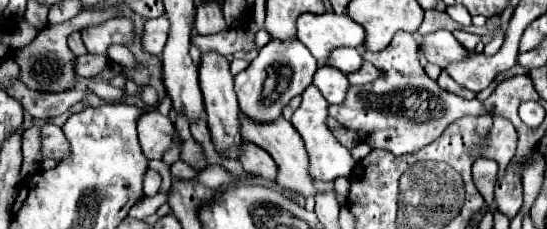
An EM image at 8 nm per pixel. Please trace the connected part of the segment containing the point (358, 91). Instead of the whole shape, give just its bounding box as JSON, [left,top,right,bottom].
[328,33,488,155]

